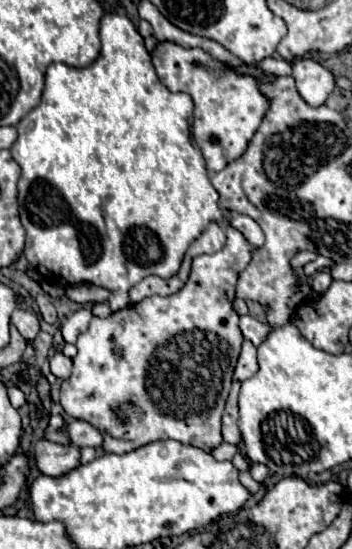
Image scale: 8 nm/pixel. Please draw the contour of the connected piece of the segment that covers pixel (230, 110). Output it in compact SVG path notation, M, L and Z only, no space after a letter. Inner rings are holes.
M163 41L157 43L151 57L157 77L169 91L183 91L191 95L195 103L193 139L207 161L209 173L217 173L239 159L271 105L271 99L261 91L261 81L253 75L237 73L233 67L217 61L199 47L185 49L177 43Z

